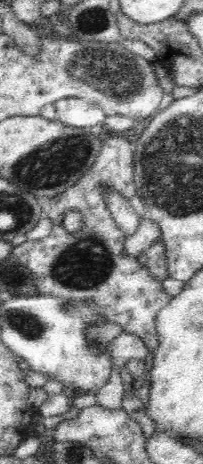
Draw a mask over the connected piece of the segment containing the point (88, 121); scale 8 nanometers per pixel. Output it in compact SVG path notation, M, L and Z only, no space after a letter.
M80 98L58 100L55 104L57 120L71 127L91 128L104 124L105 114L94 103Z

